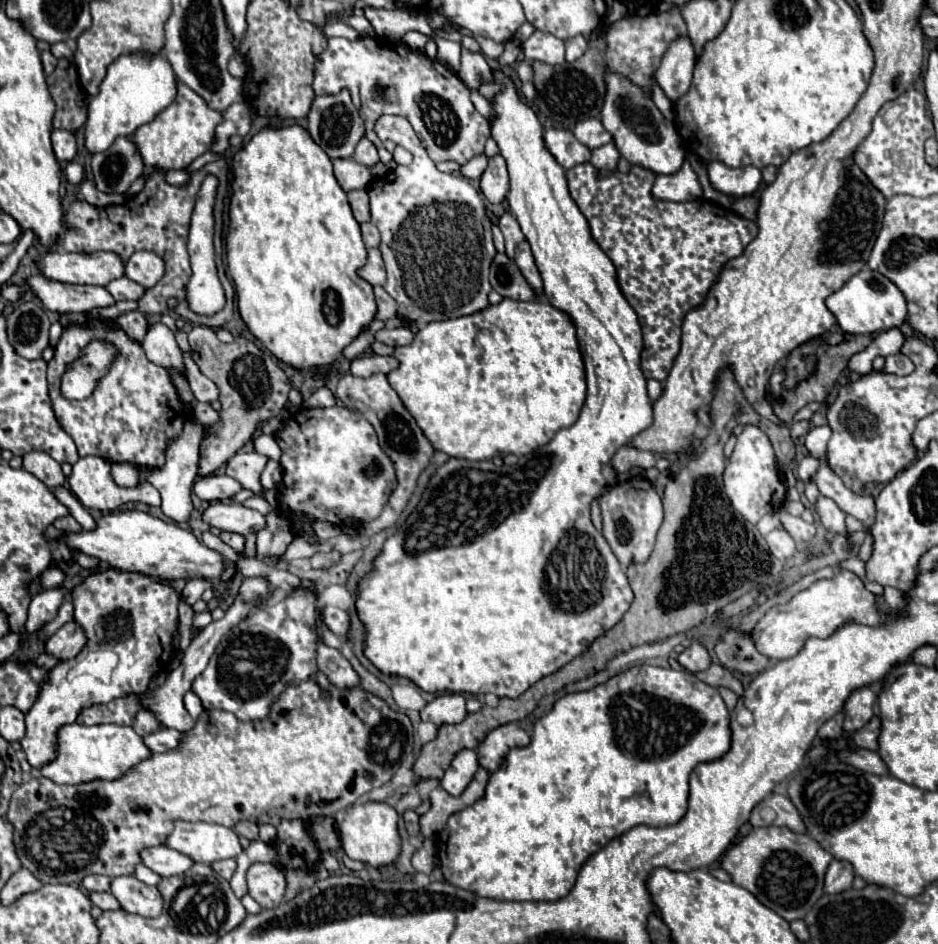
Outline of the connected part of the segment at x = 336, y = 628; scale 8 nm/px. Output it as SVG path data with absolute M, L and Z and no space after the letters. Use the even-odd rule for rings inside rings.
M328 605L328 607L322 609L322 615L324 615L326 627L328 627L334 635L340 635L340 637L346 635L348 625L350 625L350 619L348 619L348 613L346 613L346 611Z

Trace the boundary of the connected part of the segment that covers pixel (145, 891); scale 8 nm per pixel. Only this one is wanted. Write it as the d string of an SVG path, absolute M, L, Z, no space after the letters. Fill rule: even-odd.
M134 875L114 877L112 895L118 899L120 907L128 913L142 917L158 917L162 913L162 897L156 887L138 881Z

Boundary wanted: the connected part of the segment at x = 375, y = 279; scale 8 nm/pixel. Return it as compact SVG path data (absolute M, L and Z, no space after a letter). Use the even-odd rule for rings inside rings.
M378 249L368 251L368 261L366 265L358 271L358 275L368 281L370 285L384 285L386 283L386 271L384 271L384 261L380 257Z

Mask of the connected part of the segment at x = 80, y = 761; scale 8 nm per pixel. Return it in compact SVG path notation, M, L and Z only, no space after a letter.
M70 723L58 729L56 733L56 759L40 767L40 773L54 783L86 783L94 779L114 779L120 777L126 769L138 761L150 757L142 737L126 725L92 725L84 727Z

